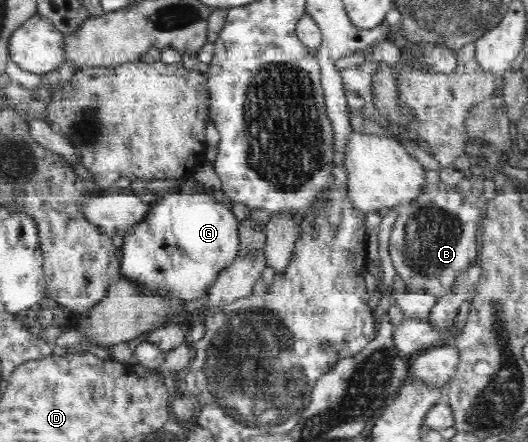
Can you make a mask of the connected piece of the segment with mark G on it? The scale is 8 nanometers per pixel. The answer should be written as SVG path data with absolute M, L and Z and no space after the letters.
M198 184L179 186L178 192L170 192L157 200L156 207L149 212L145 220L131 226L127 230L124 247L119 253L124 253L122 271L126 277L166 291L158 291L158 297L165 299L182 299L192 301L205 298L210 287L214 285L222 270L225 270L235 258L239 249L239 222L229 205L216 200L208 190Z

